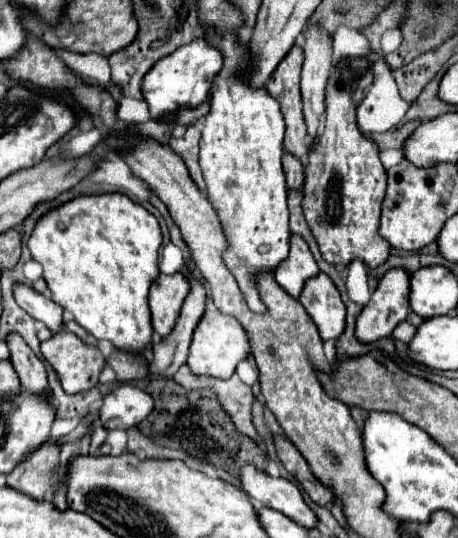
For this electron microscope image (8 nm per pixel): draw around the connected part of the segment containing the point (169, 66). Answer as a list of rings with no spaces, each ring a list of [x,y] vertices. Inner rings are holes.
[[[205,37],[193,39],[171,55],[159,59],[159,63],[155,63],[155,67],[151,67],[151,71],[143,79],[143,97],[149,103],[151,117],[171,117],[179,109],[201,105],[209,97],[209,87],[221,67],[223,55],[213,45],[209,45]]]

